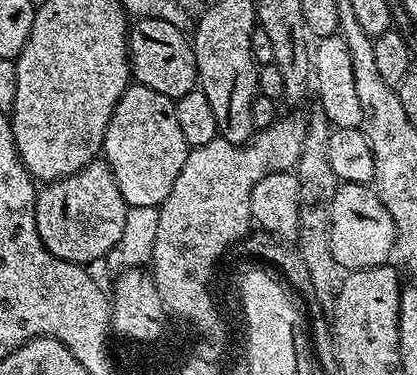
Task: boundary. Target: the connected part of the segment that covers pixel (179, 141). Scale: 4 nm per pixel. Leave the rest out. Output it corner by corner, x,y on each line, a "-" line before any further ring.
129,83
128,89
114,106
112,117
106,126
106,138
102,149
103,159
108,161
110,170
118,182
118,190
122,190
122,198
128,203
129,208
159,208
166,194
174,190
174,178
178,178
182,162
186,162
188,157
188,150
186,138
182,138
182,129
178,127
175,100
166,98
166,94
158,94
158,90
150,90
150,86

